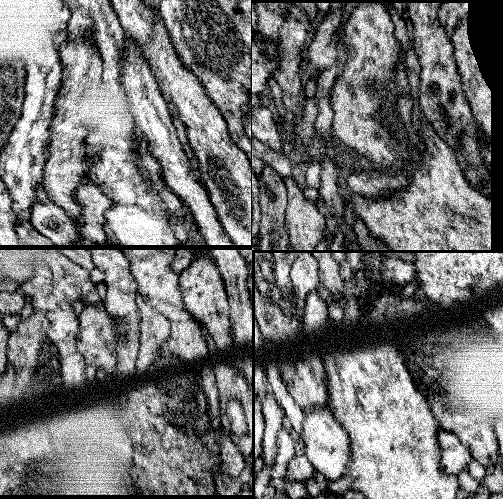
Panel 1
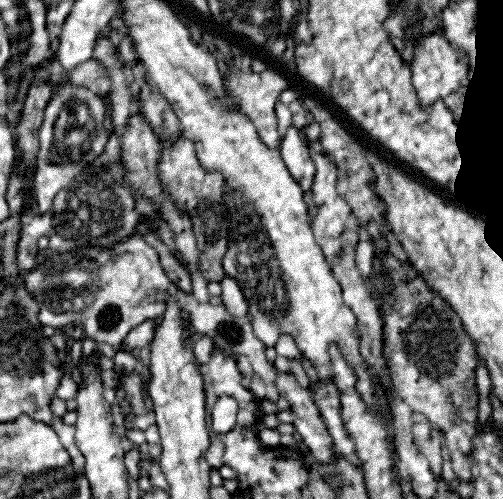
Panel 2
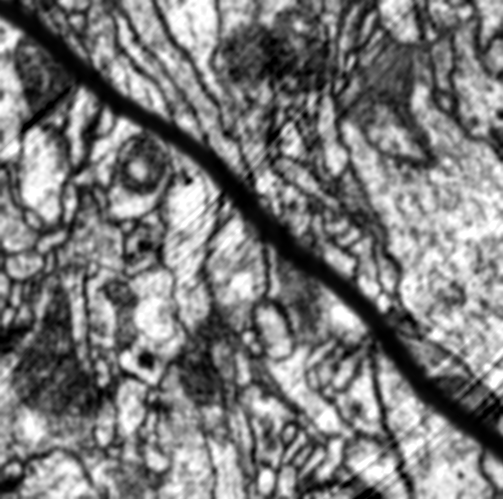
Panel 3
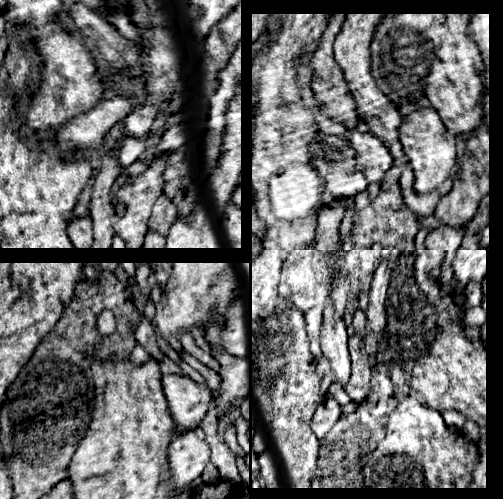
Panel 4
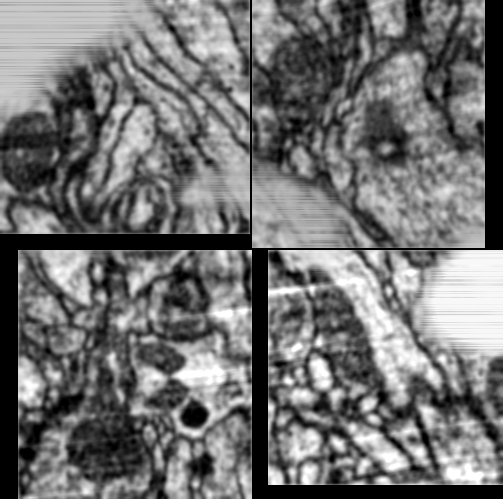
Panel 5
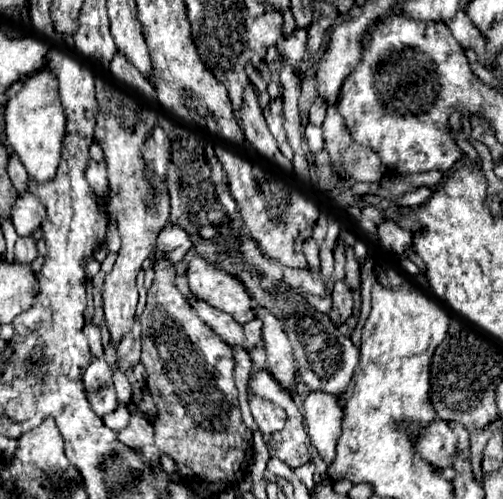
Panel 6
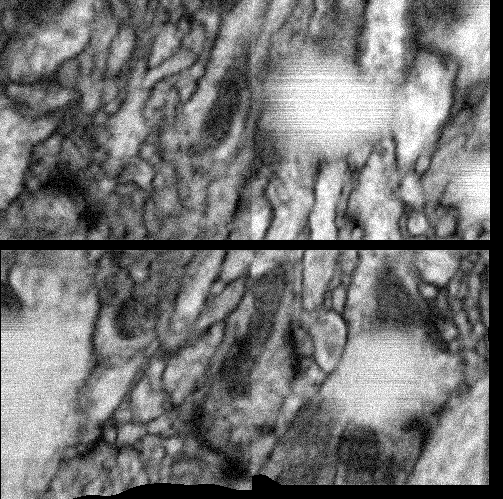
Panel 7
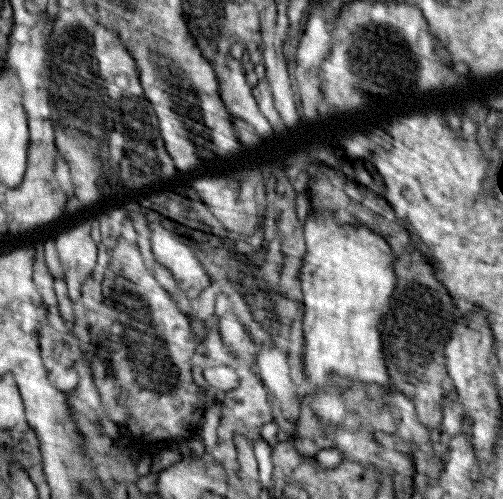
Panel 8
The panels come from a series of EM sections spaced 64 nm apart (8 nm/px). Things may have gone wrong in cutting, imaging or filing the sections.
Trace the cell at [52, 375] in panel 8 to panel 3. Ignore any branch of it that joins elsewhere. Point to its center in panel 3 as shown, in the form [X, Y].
[155, 460]

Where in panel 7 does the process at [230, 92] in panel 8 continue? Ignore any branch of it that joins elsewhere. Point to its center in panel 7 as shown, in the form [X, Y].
[191, 46]

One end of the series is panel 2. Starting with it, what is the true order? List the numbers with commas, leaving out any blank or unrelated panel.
2, 5, 3, 4, 1, 7, 6, 8

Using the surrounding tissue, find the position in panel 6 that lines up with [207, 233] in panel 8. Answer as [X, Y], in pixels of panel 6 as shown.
[259, 275]

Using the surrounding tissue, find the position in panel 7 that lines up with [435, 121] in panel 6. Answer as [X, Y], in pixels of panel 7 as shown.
[16, 32]

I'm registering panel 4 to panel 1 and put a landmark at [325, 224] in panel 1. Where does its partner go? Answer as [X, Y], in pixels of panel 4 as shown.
[120, 193]

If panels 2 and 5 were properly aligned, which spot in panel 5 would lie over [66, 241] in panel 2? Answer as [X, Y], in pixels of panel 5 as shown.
[152, 339]

